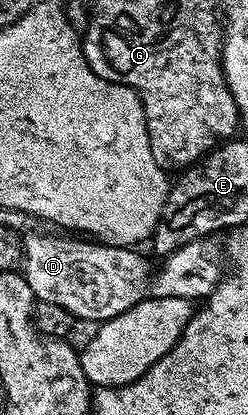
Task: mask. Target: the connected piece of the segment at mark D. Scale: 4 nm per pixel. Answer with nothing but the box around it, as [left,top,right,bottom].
[22,232,224,321]

